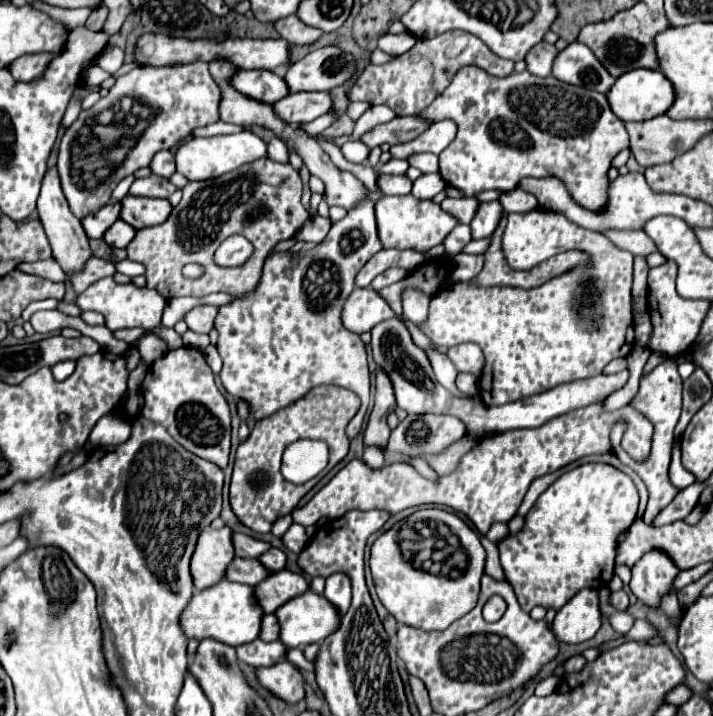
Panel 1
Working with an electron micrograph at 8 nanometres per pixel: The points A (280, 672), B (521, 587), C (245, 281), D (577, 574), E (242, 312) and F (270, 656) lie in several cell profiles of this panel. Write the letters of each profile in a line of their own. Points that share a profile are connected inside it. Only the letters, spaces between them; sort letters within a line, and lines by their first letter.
A
B D
C
E
F

